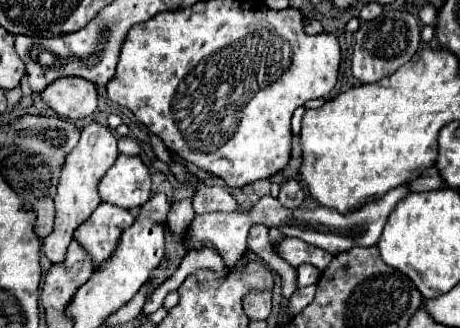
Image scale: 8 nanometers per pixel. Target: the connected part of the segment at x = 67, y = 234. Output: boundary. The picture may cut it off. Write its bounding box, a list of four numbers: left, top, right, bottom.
[42,123,118,263]

